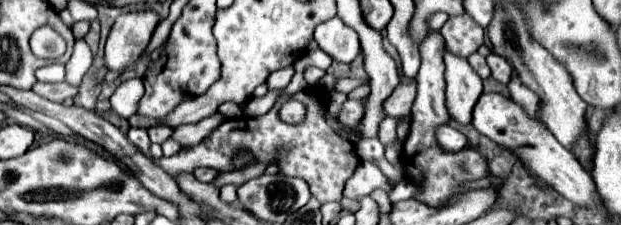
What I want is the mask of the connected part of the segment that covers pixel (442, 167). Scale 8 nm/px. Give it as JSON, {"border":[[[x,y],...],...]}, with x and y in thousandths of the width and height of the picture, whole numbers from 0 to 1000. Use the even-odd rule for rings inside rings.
{"border":[[[691,142],[691,160],[684,169],[684,187],[675,213],[678,302],[668,347],[671,356],[671,436],[665,453],[659,613],[652,613],[649,684],[646,684],[646,720],[652,738],[652,791],[675,827],[675,844],[665,862],[665,880],[671,880],[675,898],[684,898],[688,916],[697,916],[697,924],[710,924],[723,889],[720,818],[723,818],[723,871],[736,871],[736,862],[749,862],[749,836],[746,836],[749,809],[762,809],[762,800],[787,782],[787,729],[768,667],[746,658],[742,676],[723,676],[723,667],[710,658],[710,640],[704,631],[700,578],[726,533],[726,507],[720,498],[720,471],[717,471],[713,204],[717,204],[717,187],[713,187],[710,151]]]}

